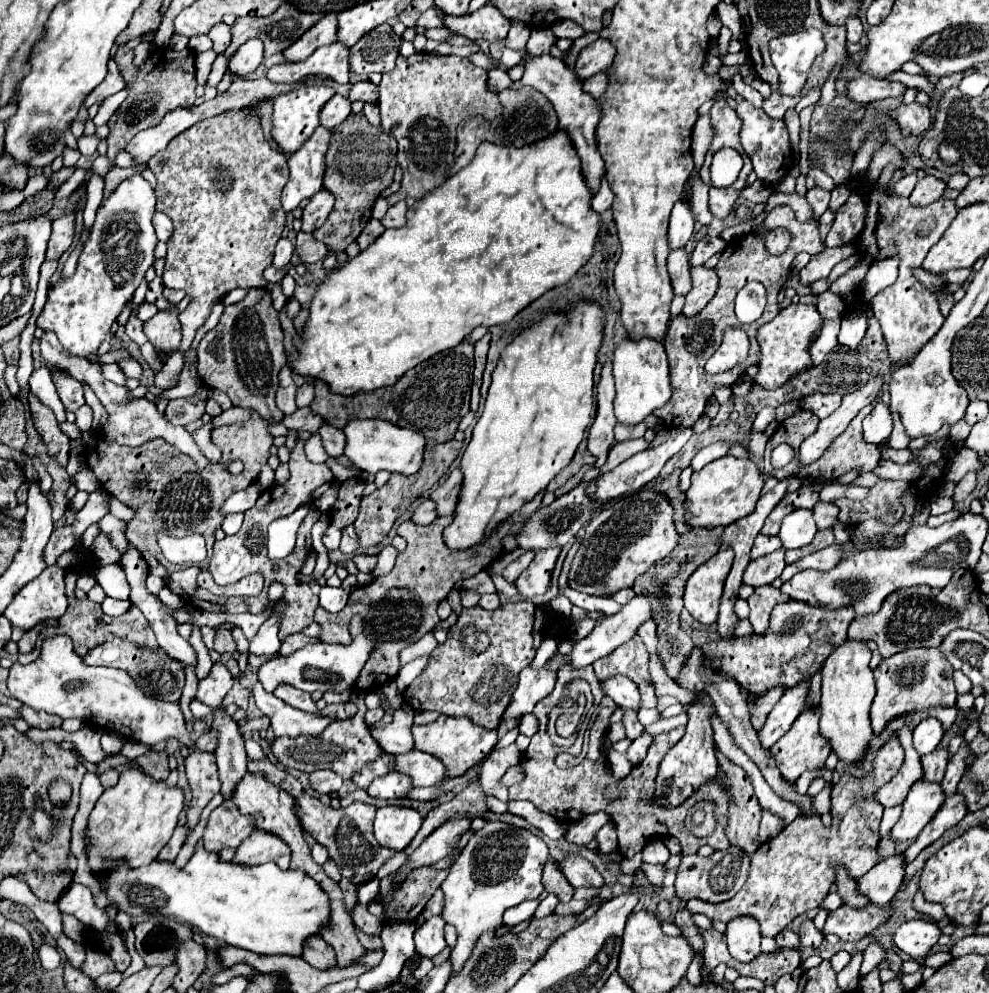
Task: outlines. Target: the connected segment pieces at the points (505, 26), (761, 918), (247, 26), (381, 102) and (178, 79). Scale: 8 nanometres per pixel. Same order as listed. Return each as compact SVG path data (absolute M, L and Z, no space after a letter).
M481 6L479 10L475 10L473 14L465 14L465 16L443 16L445 26L457 34L457 36L465 36L469 40L503 40L507 36L509 30L509 20L505 20L493 6Z
M897 738L889 740L875 758L875 768L863 780L849 774L841 776L831 792L831 826L823 826L816 816L797 818L769 842L763 842L751 856L751 874L745 886L727 902L705 904L703 900L689 900L687 910L691 914L705 914L709 920L729 922L739 916L751 916L761 926L761 936L775 938L785 930L799 914L813 910L829 894L829 886L835 882L837 868L843 866L849 878L857 880L867 874L879 860L879 822L883 806L873 800L861 800L859 794L875 794L885 782L899 772L903 764L903 748Z
M287 2L281 4L277 12L265 18L237 18L233 24L233 42L225 50L225 56L231 56L249 38L261 38L265 44L265 56L273 56L289 48L321 18L323 14L299 12Z
M417 52L409 58L399 56L395 68L391 72L383 72L379 88L377 106L381 110L381 126L397 138L397 160L403 170L401 188L387 198L391 206L405 198L419 200L449 178L447 170L453 166L453 152L457 144L455 130L463 118L479 108L493 112L493 116L501 112L497 94L487 88L487 70L453 54L437 56Z
M119 46L115 52L115 62L119 72L123 74L125 82L129 84L131 80L135 80L135 86L129 90L129 96L123 100L123 104L117 108L117 112L111 116L111 120L107 122L109 126L109 150L107 150L107 158L113 160L117 152L121 152L125 148L125 144L129 144L129 140L151 126L157 126L165 114L169 114L175 108L185 108L185 106L193 106L195 104L195 54L185 48L181 52L171 50L169 46L163 48L153 48L151 54L147 56L147 60L141 66L133 66L133 48L127 46Z

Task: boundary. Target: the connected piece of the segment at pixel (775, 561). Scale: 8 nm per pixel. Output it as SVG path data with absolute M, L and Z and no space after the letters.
M785 548L775 550L773 554L761 556L757 560L751 560L745 574L743 574L743 584L749 586L765 586L771 584L775 578L781 576L783 568L785 568Z

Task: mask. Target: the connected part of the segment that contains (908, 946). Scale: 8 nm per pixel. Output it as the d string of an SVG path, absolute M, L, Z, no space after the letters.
M911 920L893 932L893 944L911 958L925 958L937 944L941 930L933 920Z

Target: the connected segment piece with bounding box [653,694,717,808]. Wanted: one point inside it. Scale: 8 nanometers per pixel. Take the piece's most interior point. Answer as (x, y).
(691, 763)

